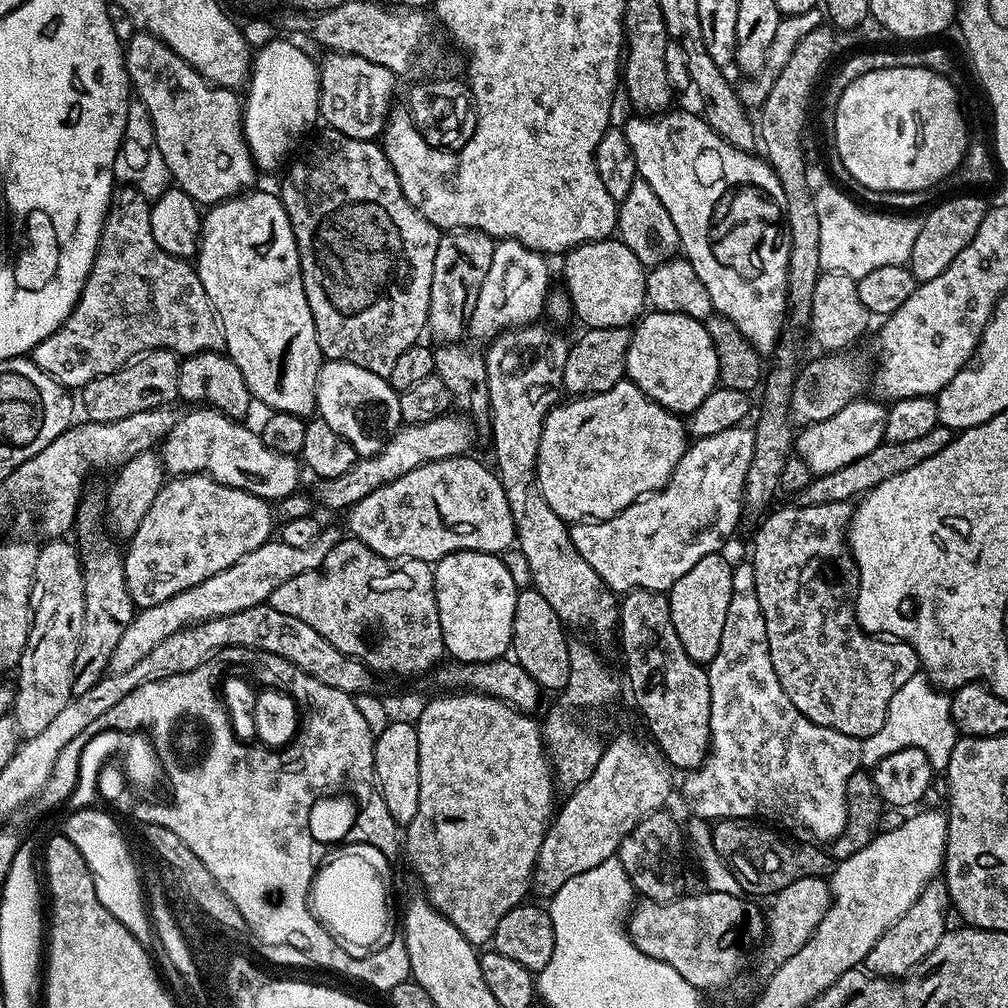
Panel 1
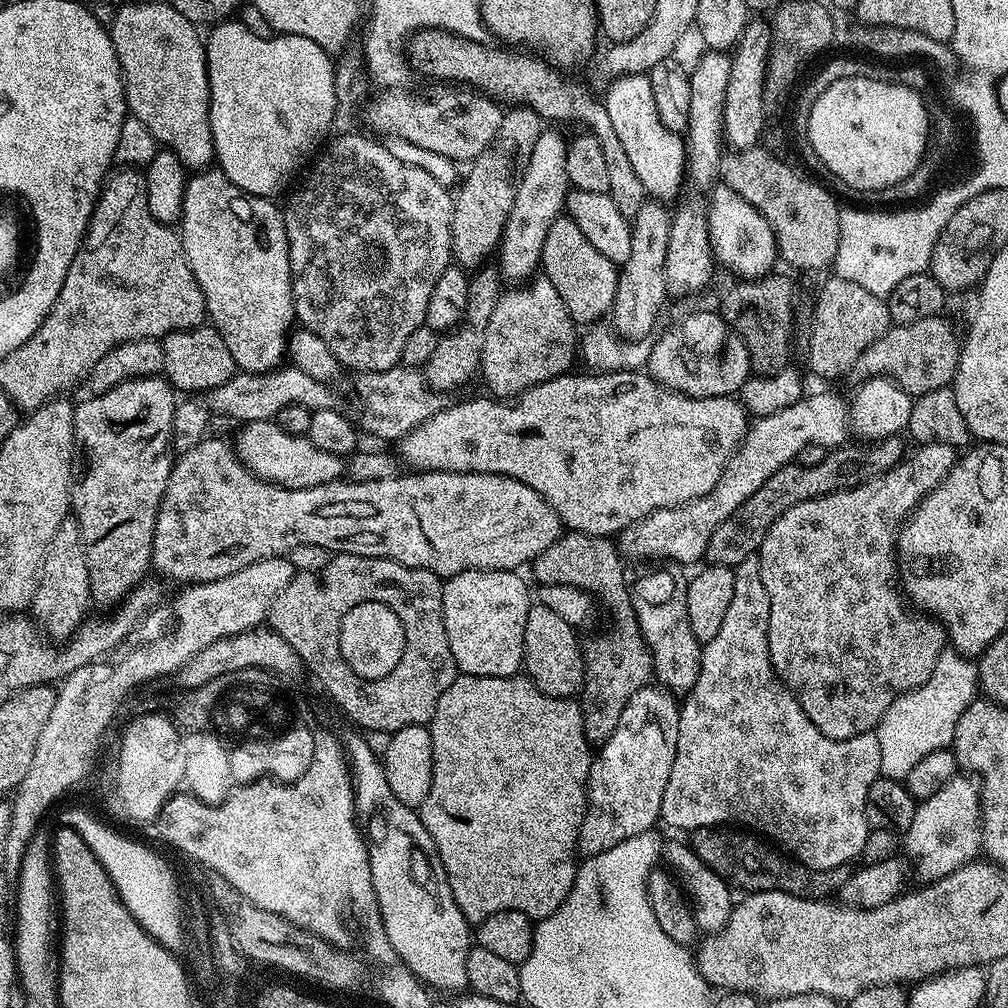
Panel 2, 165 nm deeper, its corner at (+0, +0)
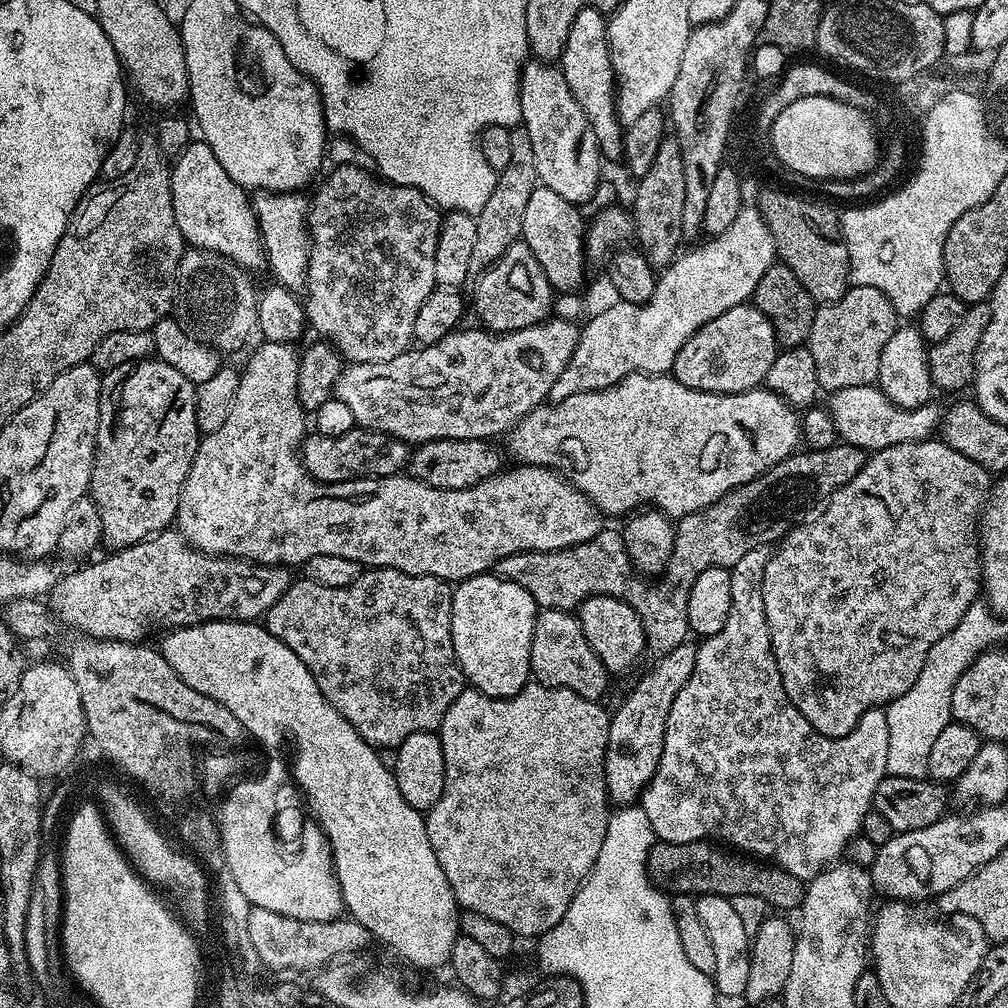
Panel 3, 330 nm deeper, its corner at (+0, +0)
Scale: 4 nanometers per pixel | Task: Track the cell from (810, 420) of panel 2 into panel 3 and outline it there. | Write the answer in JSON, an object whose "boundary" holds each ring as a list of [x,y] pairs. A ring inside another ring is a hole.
{"boundary":[[[876,384],[850,386],[846,390],[838,390],[831,393],[827,399],[826,407],[828,413],[834,418],[834,426],[838,430],[840,440],[863,448],[869,453],[881,452],[883,448],[898,446],[902,442],[927,440],[940,427],[941,405],[938,406],[936,402],[929,402],[921,406],[921,408],[903,408],[894,402],[890,402],[890,398],[886,398],[886,394]]]}

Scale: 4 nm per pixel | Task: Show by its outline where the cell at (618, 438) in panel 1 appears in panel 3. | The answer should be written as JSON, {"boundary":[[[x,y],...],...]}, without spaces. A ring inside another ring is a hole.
{"boundary":[[[635,372],[626,378],[622,378],[614,386],[594,390],[593,392],[579,392],[570,394],[570,398],[555,402],[545,402],[540,407],[530,410],[521,420],[507,433],[508,452],[513,456],[513,461],[521,465],[533,464],[539,468],[551,468],[560,473],[569,484],[573,484],[578,491],[586,494],[590,502],[605,517],[627,517],[637,511],[641,506],[651,506],[664,513],[669,518],[689,516],[698,510],[708,508],[718,498],[722,498],[730,490],[740,488],[746,482],[750,482],[756,476],[760,476],[766,470],[770,470],[778,462],[792,455],[801,447],[800,416],[797,409],[787,404],[778,394],[768,391],[767,387],[752,388],[748,392],[703,392],[702,390],[690,390],[690,386],[682,386],[675,376],[671,374],[649,374]]]}

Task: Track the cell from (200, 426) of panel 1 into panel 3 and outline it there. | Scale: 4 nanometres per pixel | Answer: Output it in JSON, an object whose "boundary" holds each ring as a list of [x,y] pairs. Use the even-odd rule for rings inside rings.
{"boundary":[[[359,426],[352,428],[350,434],[341,434],[339,438],[305,435],[302,445],[304,469],[324,484],[397,475],[407,465],[409,455],[410,448],[405,441],[395,440],[385,432],[375,432],[373,428]]]}

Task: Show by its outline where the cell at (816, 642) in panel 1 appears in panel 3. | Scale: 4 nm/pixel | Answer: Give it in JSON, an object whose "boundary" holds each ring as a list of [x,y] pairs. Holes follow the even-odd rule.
{"boundary":[[[939,438],[902,442],[898,446],[871,453],[865,459],[862,470],[828,499],[815,513],[817,516],[813,520],[808,518],[797,524],[772,548],[772,557],[770,562],[766,562],[766,570],[762,574],[762,606],[770,626],[772,653],[790,702],[800,711],[802,718],[806,718],[806,722],[818,730],[818,734],[850,734],[866,710],[887,706],[906,694],[906,690],[918,682],[918,674],[922,674],[922,666],[938,638],[952,632],[954,626],[962,622],[966,610],[970,610],[982,592],[978,525],[980,513],[984,511],[989,495],[990,474],[978,462],[966,458],[966,454],[958,454],[958,450],[946,446]]]}

